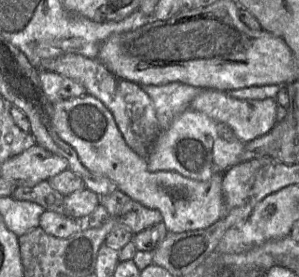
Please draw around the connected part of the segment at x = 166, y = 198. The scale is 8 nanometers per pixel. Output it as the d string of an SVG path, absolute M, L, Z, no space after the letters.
M85 94L54 102L53 126L58 136L74 148L88 170L110 179L129 198L160 211L168 232L206 228L224 215L222 173L213 175L209 180L198 181L173 171L151 172L147 159L127 145L112 113L94 96Z

